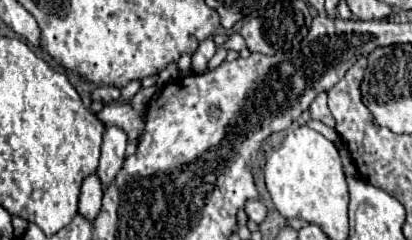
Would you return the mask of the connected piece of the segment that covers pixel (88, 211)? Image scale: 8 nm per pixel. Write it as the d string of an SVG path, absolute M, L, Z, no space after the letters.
M91 173L83 185L81 185L81 195L79 195L79 213L85 219L95 219L99 209L101 209L101 197L103 197L103 185L99 181L97 173Z

